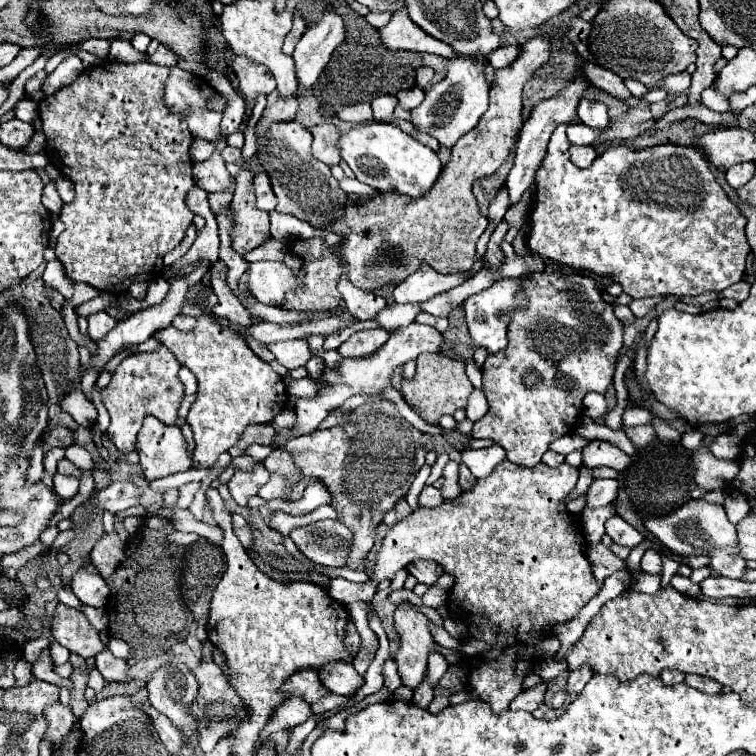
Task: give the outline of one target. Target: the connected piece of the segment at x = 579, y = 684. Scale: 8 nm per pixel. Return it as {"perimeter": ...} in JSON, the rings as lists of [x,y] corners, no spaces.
{"perimeter":[[[585,664],[585,666],[579,668],[579,670],[573,670],[573,672],[569,674],[569,680],[567,680],[569,692],[579,694],[579,692],[585,688],[585,684],[591,680],[591,676],[593,676],[593,670],[591,670],[589,664]]]}

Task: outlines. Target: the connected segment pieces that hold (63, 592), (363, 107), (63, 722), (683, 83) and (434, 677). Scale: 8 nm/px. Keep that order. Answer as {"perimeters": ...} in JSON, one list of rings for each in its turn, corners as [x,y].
{"perimeters":[[[[59,586],[59,588],[55,588],[55,590],[57,590],[59,602],[63,602],[63,604],[67,604],[67,606],[71,606],[71,608],[79,608],[79,606],[81,606],[81,602],[75,600],[75,594],[73,594],[71,590],[67,590],[65,586]]],[[[357,102],[357,104],[343,106],[341,112],[337,112],[337,118],[345,120],[345,122],[351,122],[351,124],[371,122],[371,106],[367,102]]],[[[63,704],[47,706],[43,714],[45,714],[47,722],[49,722],[49,728],[47,728],[45,738],[49,738],[53,742],[53,750],[55,750],[57,744],[71,732],[73,722],[75,722],[75,716],[73,716],[71,708],[67,708]]],[[[681,72],[681,74],[673,74],[673,76],[665,78],[661,88],[665,88],[671,94],[681,94],[681,92],[685,92],[689,88],[689,84],[691,84],[691,74]]],[[[431,653],[428,658],[428,667],[426,672],[429,682],[433,685],[437,684],[448,668],[449,663],[440,653]]]]}

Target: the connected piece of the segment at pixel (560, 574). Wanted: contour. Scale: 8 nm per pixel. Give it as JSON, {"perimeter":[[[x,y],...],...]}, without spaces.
{"perimeter":[[[505,460],[497,464],[487,478],[479,478],[471,492],[463,492],[457,500],[443,502],[435,508],[419,508],[405,520],[389,528],[375,556],[373,576],[365,583],[333,578],[329,596],[343,604],[349,604],[353,600],[371,602],[369,598],[373,598],[377,584],[381,584],[383,580],[393,580],[395,572],[405,568],[413,560],[427,558],[441,564],[445,572],[455,576],[455,586],[451,590],[453,598],[447,602],[449,610],[457,616],[455,620],[477,626],[481,630],[481,640],[493,644],[491,652],[479,654],[469,660],[469,664],[473,664],[473,668],[469,670],[469,686],[481,696],[481,700],[489,702],[495,712],[503,712],[521,692],[523,676],[513,674],[517,658],[537,658],[535,646],[549,634],[549,628],[577,616],[577,612],[599,592],[599,584],[583,552],[581,526],[573,524],[569,520],[569,514],[559,514],[559,504],[575,488],[577,478],[579,470],[569,464],[551,468],[539,462],[535,468],[523,468]]]}

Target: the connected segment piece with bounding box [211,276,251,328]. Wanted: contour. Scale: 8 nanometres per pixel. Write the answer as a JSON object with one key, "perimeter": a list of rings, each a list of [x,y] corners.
{"perimeter":[[[219,276],[211,277],[211,284],[215,294],[219,296],[217,306],[213,308],[213,314],[217,314],[219,318],[225,318],[231,322],[231,326],[249,326],[251,324],[251,314],[243,308],[243,304],[233,296],[233,292],[229,290],[225,279]]]}

